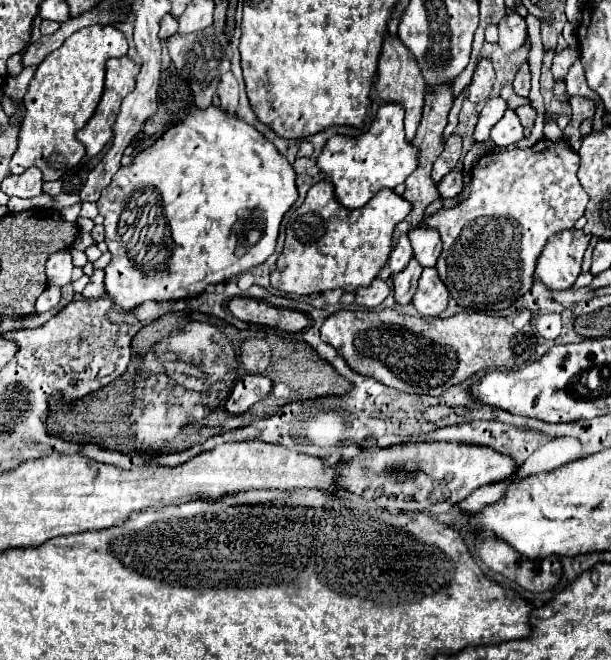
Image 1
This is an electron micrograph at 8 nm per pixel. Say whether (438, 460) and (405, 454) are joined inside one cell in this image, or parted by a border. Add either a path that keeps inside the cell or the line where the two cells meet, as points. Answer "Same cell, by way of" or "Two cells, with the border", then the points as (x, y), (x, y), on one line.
Same cell, by way of (423, 456)

